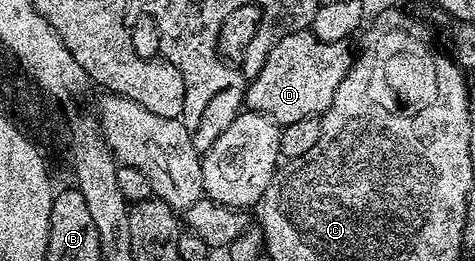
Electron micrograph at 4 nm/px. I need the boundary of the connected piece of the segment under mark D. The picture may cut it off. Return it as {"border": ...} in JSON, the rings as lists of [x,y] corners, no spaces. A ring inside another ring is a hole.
{"border":[[[310,29],[285,36],[268,54],[264,67],[245,86],[245,106],[279,123],[280,127],[293,124],[293,120],[305,120],[322,116],[333,104],[333,92],[337,84],[345,80],[353,61],[353,50],[346,41],[325,43]]]}

